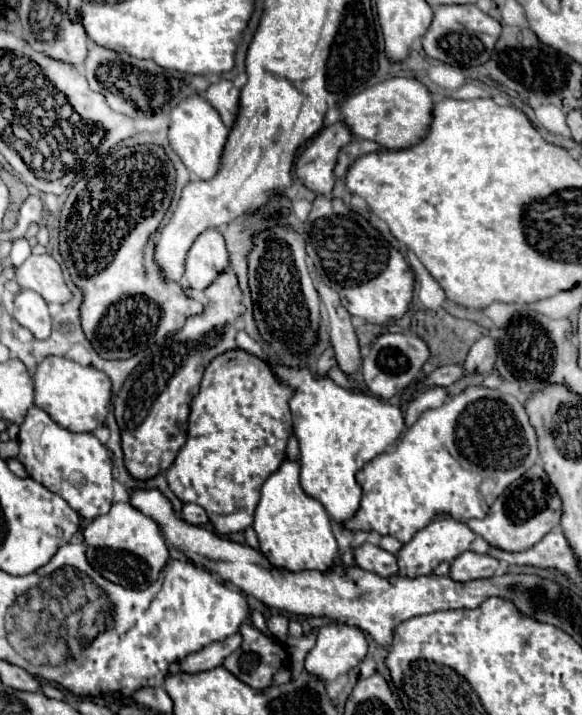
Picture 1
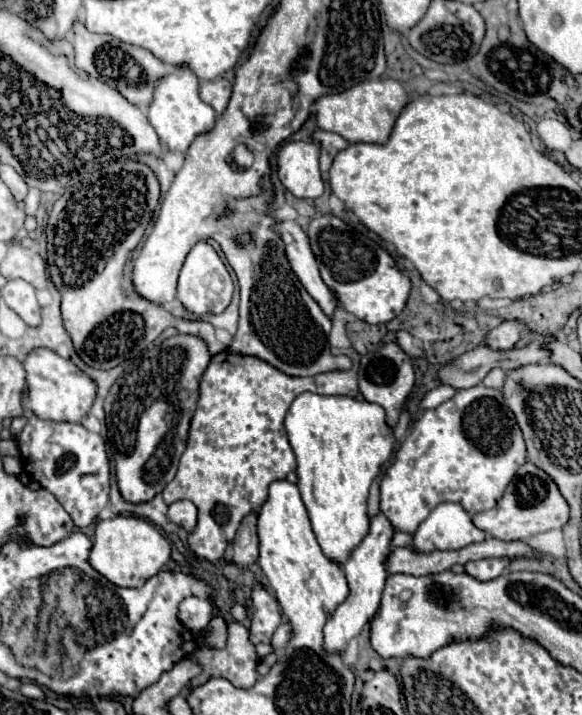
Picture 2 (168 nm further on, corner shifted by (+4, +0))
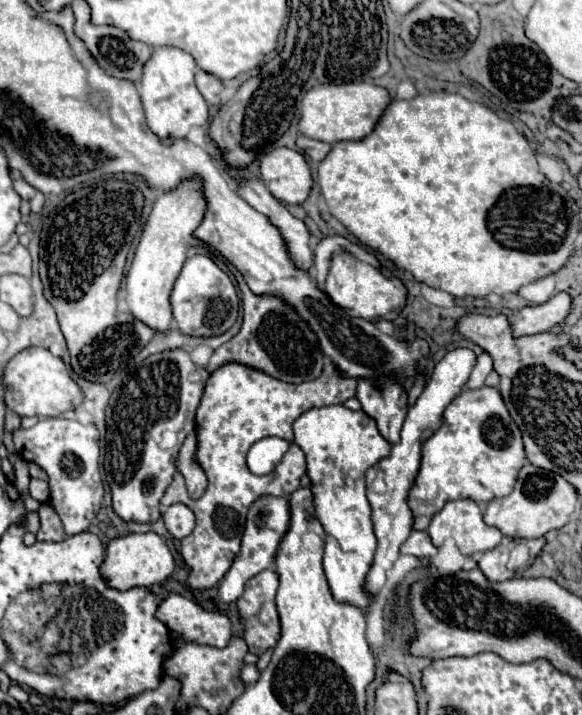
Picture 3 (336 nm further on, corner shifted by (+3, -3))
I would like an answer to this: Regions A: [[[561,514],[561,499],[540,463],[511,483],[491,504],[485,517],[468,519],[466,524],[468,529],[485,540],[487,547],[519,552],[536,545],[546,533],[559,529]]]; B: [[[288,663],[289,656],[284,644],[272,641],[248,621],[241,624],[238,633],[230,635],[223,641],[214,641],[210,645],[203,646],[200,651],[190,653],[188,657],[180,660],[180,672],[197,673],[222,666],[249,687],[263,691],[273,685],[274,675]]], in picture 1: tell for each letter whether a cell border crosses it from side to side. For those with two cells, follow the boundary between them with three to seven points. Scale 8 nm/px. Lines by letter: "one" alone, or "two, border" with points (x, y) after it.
A: one
B: two, border (240, 632), (240, 644), (222, 662), (222, 665)

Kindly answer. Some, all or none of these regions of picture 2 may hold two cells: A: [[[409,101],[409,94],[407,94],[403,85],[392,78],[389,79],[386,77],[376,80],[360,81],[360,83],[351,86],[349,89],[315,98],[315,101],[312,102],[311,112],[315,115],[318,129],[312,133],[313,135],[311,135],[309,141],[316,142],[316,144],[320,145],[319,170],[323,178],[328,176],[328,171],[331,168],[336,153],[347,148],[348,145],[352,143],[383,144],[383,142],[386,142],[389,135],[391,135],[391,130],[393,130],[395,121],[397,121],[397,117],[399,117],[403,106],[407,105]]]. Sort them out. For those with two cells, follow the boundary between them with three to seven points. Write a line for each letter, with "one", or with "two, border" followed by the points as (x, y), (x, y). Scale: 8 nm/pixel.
A: two, border (317, 129), (336, 132), (350, 143)

